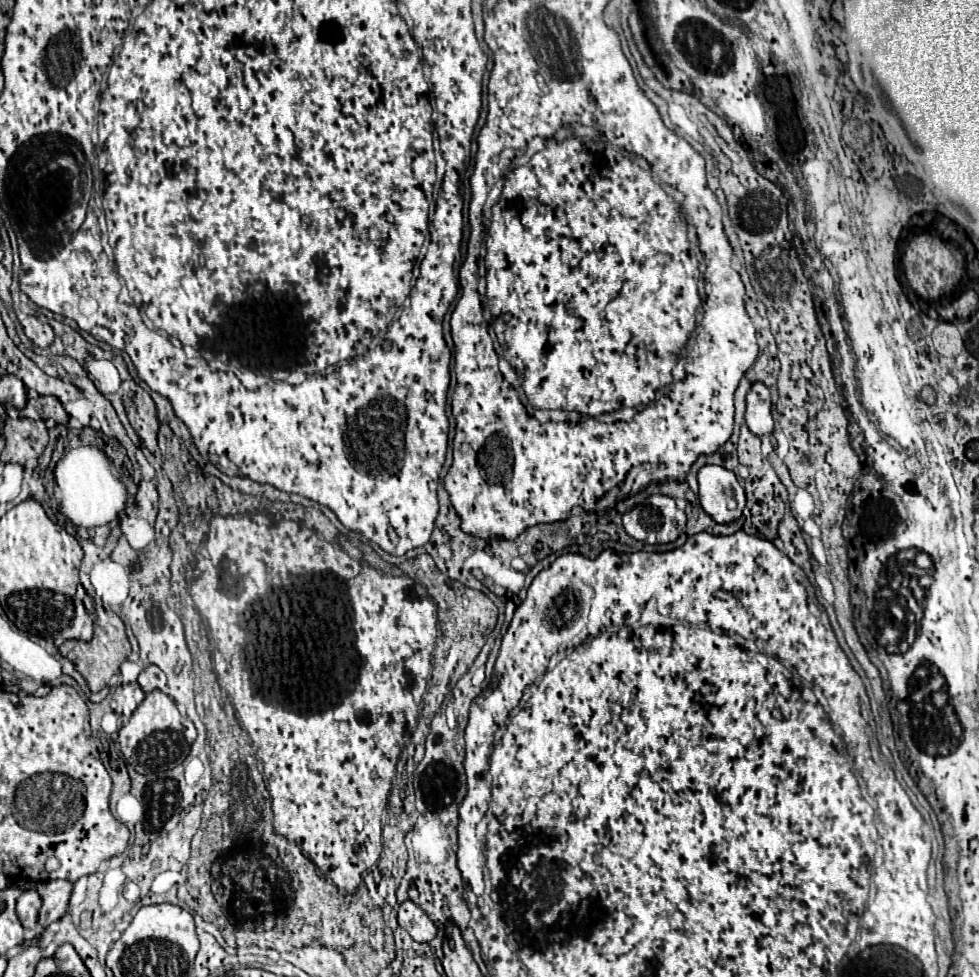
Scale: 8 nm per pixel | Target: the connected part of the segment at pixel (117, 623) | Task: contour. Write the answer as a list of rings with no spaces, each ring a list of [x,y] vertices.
[[[96,610],[92,614],[94,622],[96,622],[96,632],[94,632],[94,640],[88,642],[80,642],[80,640],[66,640],[60,648],[60,654],[66,656],[68,660],[74,662],[74,666],[78,668],[78,672],[86,678],[88,688],[92,692],[100,692],[104,686],[108,686],[110,678],[114,674],[118,674],[120,664],[130,656],[130,642],[126,638],[124,632],[124,624],[122,620],[114,614],[114,612],[104,612],[104,610]]]

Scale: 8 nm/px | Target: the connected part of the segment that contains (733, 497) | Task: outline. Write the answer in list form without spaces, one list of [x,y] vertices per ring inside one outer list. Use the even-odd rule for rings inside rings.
[[[704,466],[698,472],[700,504],[716,524],[730,524],[742,516],[746,494],[734,472],[722,466]]]

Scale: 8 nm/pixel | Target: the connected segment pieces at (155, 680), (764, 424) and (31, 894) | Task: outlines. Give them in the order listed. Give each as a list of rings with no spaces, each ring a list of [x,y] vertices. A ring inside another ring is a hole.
[[[146,666],[138,676],[138,684],[142,686],[144,694],[150,694],[152,690],[166,690],[166,676],[158,666]]]
[[[752,384],[746,396],[746,426],[754,436],[772,436],[772,402],[770,392],[764,384]]]
[[[24,890],[18,898],[16,912],[26,930],[36,930],[38,928],[38,912],[42,908],[42,898],[38,896],[36,890]]]

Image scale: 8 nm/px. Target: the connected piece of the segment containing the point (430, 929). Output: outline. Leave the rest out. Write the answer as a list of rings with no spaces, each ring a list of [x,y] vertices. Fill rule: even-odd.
[[[406,900],[398,908],[398,924],[418,942],[430,942],[436,938],[434,922],[412,902]]]

